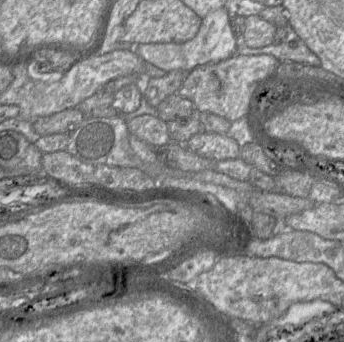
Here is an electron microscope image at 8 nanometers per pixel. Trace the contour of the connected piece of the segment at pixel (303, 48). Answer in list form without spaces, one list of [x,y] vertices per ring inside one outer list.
[[[287,25],[286,29],[286,39],[280,44],[271,44],[260,48],[241,48],[235,54],[267,54],[276,57],[280,62],[293,61],[311,66],[320,66],[317,55],[306,46],[293,28]]]

